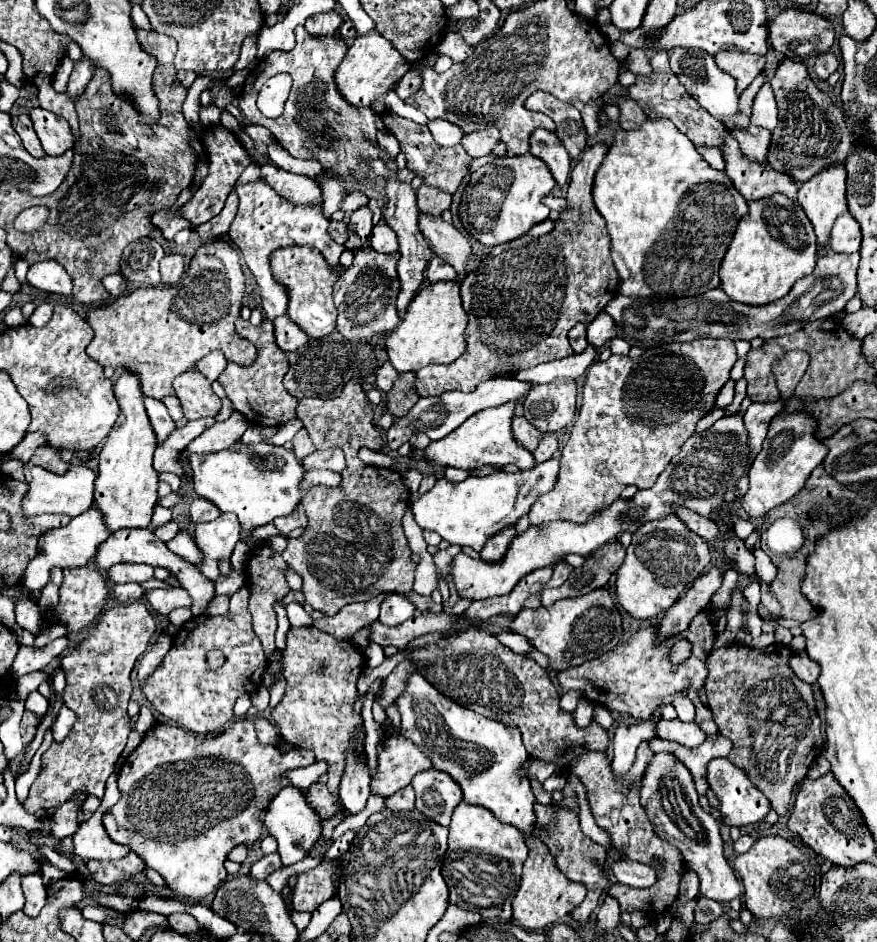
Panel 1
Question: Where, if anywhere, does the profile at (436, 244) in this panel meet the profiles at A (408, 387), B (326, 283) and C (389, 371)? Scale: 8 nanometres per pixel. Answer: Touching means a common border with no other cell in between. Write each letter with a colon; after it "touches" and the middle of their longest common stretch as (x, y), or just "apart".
A: apart
B: apart
C: apart

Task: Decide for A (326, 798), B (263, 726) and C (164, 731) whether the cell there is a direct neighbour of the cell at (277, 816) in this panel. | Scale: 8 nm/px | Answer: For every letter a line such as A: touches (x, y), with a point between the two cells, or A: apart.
A: touches (310, 806)
B: apart
C: touches (273, 796)

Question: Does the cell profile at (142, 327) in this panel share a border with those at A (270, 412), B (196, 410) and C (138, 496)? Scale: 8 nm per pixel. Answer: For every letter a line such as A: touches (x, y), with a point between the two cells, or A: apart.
A: touches (248, 340)
B: touches (177, 376)
C: touches (139, 379)

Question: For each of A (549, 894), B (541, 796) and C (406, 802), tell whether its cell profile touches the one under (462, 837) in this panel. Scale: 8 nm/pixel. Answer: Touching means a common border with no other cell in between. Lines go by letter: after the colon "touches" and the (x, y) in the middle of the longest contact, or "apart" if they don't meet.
A: touches (520, 877)
B: apart
C: apart

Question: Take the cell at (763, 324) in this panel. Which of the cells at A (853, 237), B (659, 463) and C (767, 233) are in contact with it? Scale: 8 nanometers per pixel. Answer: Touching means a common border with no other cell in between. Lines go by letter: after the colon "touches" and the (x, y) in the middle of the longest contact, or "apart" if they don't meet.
A: touches (845, 252)
B: touches (717, 338)
C: touches (775, 300)

